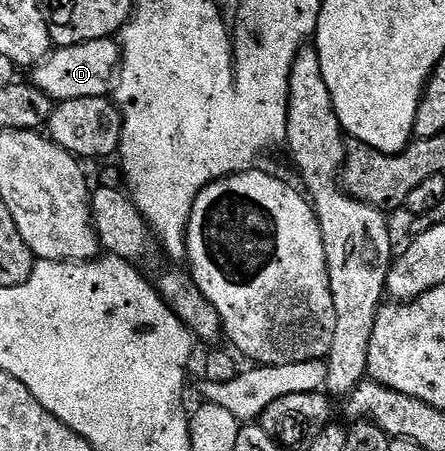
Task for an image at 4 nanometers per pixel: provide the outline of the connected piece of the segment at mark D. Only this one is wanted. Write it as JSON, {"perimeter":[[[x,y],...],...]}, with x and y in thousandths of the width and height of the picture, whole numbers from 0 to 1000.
{"perimeter":[[[265,86],[202,89],[189,98],[153,95],[148,102],[126,104],[106,131],[76,153],[74,184],[81,195],[110,208],[117,226],[164,217],[218,217],[243,211],[270,149],[272,98]]]}

